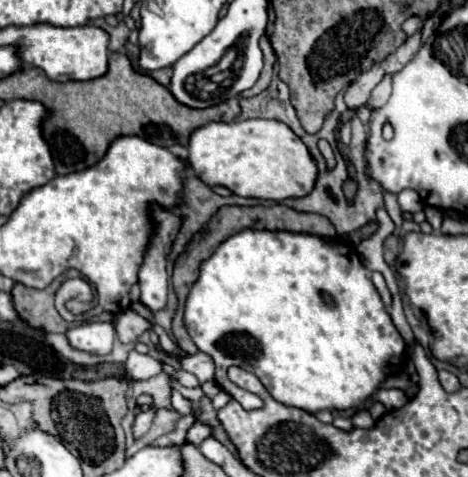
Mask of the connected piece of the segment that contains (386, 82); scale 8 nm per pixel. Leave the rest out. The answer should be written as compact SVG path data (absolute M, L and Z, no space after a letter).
M385 77L385 79L373 89L371 99L369 99L369 105L377 109L377 107L381 107L381 105L389 99L389 95L391 95L391 79Z

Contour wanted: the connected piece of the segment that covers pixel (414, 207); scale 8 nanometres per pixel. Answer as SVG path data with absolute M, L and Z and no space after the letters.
M403 189L403 191L399 193L399 205L401 205L401 209L407 211L407 213L417 213L417 211L421 211L424 207L424 204L421 203L419 193L413 191L413 189Z

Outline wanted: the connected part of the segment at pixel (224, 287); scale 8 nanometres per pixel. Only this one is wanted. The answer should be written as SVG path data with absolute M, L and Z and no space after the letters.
M245 229L241 233L231 235L225 243L221 243L217 247L217 251L201 265L201 275L195 281L189 297L187 297L187 305L185 305L185 325L187 331L193 339L193 343L199 347L199 351L209 353L217 365L215 369L215 381L217 385L227 391L237 403L241 403L243 409L261 409L263 403L259 397L251 395L251 393L241 393L237 385L233 385L233 381L227 377L227 369L237 365L243 367L251 373L255 373L261 383L265 385L265 389L273 395L275 401L287 405L287 407L297 407L303 409L307 413L317 413L317 411L347 411L353 407L359 407L367 397L371 397L385 381L387 377L395 375L405 361L405 351L407 351L407 343L401 337L401 333L397 331L397 327L393 325L373 281L369 279L369 271L365 269L365 265L361 263L357 251L345 243L337 243L335 247L327 247L321 237L307 237L307 235L295 235L295 233L287 233L287 231L253 231L253 229Z

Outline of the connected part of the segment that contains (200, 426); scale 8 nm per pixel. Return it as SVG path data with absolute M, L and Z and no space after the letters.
M195 421L189 431L187 431L187 437L185 437L185 443L191 443L195 447L199 447L205 439L213 437L211 433L211 425L209 423L203 423L203 421Z

